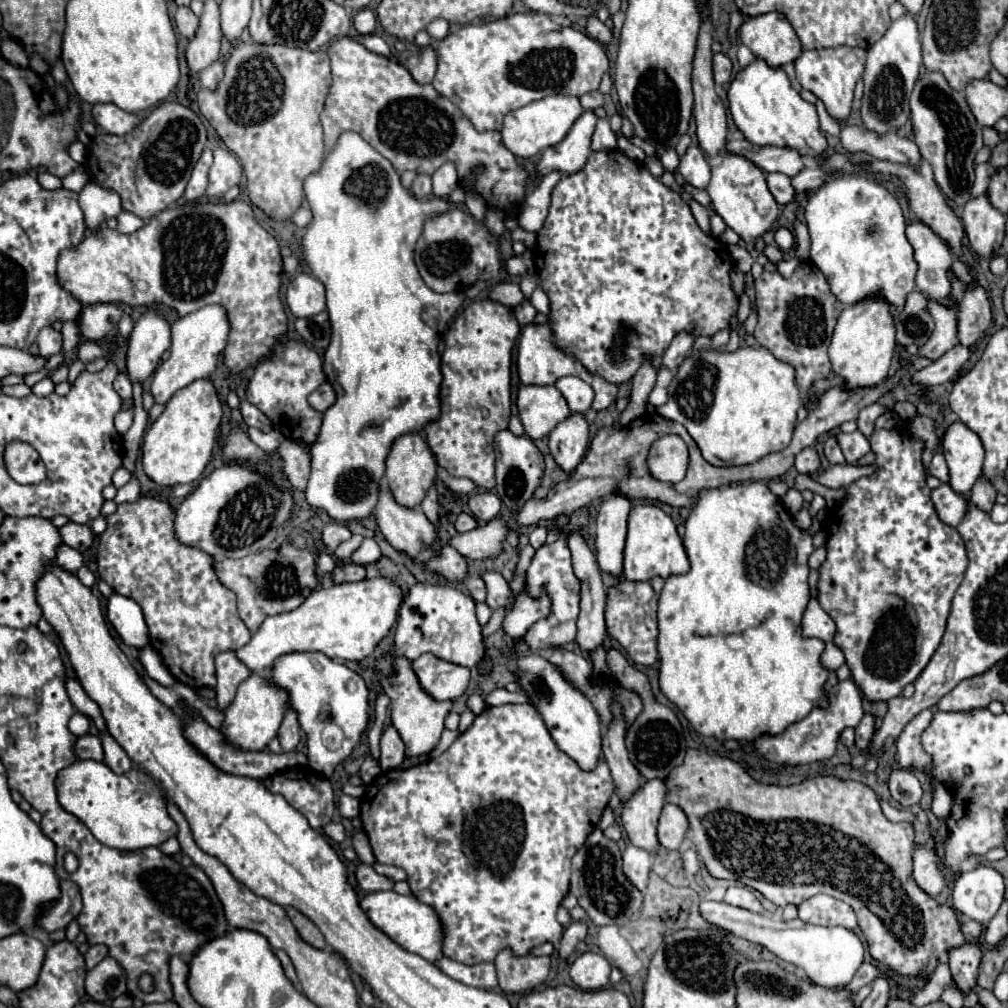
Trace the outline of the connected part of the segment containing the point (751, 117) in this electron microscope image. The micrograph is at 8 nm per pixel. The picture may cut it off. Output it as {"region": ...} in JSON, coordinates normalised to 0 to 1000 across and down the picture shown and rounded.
{"region":[[[748,59],[742,66],[730,72],[722,88],[722,102],[730,126],[740,134],[744,142],[786,146],[796,154],[806,156],[819,148],[819,138],[812,128],[810,106],[794,96],[776,66],[764,66],[756,59]]]}

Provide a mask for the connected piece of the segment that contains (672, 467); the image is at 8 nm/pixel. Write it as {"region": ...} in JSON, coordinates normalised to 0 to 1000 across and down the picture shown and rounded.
{"region":[[[661,432],[653,436],[643,449],[645,469],[655,477],[673,479],[681,471],[683,443],[673,432]]]}

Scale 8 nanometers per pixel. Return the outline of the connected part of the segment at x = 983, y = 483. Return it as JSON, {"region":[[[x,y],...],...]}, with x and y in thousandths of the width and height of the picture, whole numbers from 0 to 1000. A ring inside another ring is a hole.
{"region":[[[972,473],[972,475],[966,479],[964,487],[962,487],[962,495],[964,495],[974,507],[980,509],[980,507],[984,505],[986,497],[988,497],[988,485],[984,483],[984,479],[982,479],[980,475]]]}

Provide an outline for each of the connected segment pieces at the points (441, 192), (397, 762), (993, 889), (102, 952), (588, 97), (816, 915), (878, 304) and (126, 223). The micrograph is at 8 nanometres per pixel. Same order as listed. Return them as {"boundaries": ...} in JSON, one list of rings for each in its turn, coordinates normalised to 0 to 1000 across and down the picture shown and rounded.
{"boundaries":[[[[448,160],[440,162],[431,174],[429,174],[429,182],[431,182],[431,193],[433,195],[444,195],[454,184],[456,184],[456,176],[452,170],[452,164]]],[[[385,721],[385,723],[379,727],[377,743],[379,743],[377,761],[379,761],[381,765],[393,763],[393,761],[397,761],[397,759],[403,755],[401,735],[399,735],[399,731],[395,729],[395,725],[393,725],[391,721]]],[[[970,858],[948,872],[944,890],[954,908],[978,918],[996,894],[996,872],[988,862]]],[[[91,938],[91,939],[87,941],[87,945],[83,947],[83,951],[85,951],[85,961],[95,959],[105,947],[107,947],[107,939],[103,939],[103,938]]],[[[585,90],[575,96],[575,102],[579,108],[591,108],[591,106],[599,104],[599,94],[595,90]]],[[[808,888],[792,898],[792,910],[806,918],[835,918],[839,922],[849,922],[849,908],[843,898],[823,888]]],[[[867,293],[839,305],[833,311],[821,352],[827,370],[839,376],[839,384],[861,384],[879,376],[887,354],[887,346],[889,346],[889,324],[885,305],[877,295]]],[[[121,209],[117,213],[117,229],[119,231],[135,231],[143,221],[145,221],[143,217],[139,217],[137,213],[133,213],[129,209]]]]}

